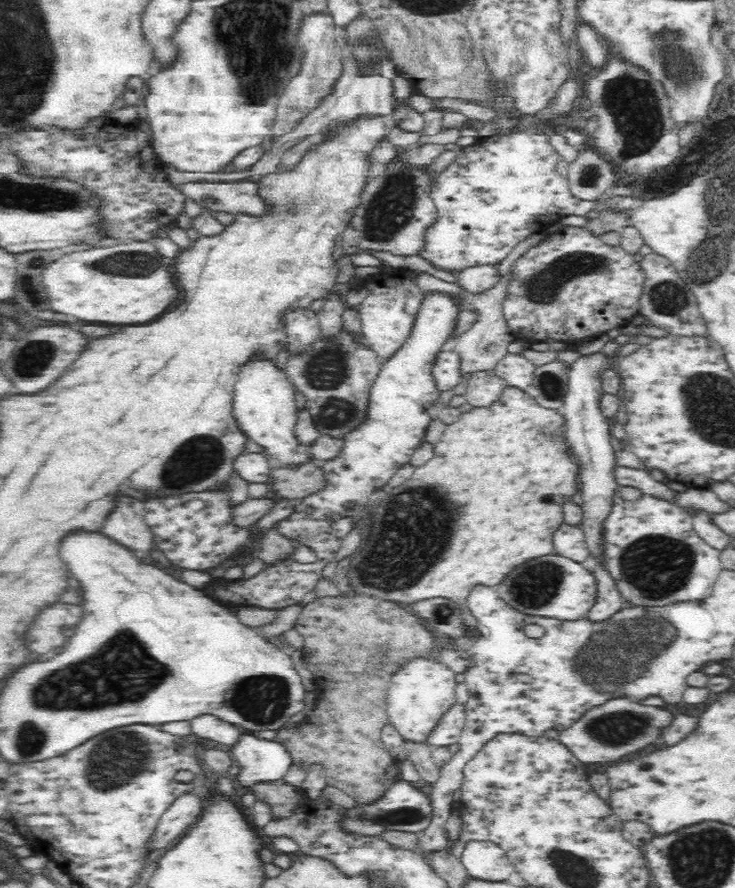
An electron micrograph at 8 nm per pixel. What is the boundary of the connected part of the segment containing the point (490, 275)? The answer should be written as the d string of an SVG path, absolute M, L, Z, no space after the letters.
M480 265L466 268L458 272L454 284L456 288L460 288L464 295L476 297L480 294L484 295L501 281L493 265Z

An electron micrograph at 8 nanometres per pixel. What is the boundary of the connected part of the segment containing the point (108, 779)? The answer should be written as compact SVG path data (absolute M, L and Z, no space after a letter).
M122 726L122 728L112 728L108 732L100 732L100 740L96 740L94 750L90 752L86 760L86 768L82 768L84 778L90 780L92 786L96 788L114 788L118 784L130 782L134 776L138 776L146 762L148 762L148 748L144 738L138 732L130 732L132 726Z

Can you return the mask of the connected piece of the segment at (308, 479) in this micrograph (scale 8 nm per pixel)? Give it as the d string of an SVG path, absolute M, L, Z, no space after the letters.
M311 460L290 467L271 467L267 472L264 486L268 486L265 498L274 502L299 499L323 484L320 469Z

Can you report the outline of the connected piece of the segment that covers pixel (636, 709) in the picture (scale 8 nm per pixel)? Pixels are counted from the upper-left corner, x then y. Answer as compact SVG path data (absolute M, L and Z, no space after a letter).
M608 700L577 720L568 730L560 734L560 742L582 762L608 762L646 746L656 738L656 728L668 720L670 714L656 710L654 706L639 704L637 700Z

